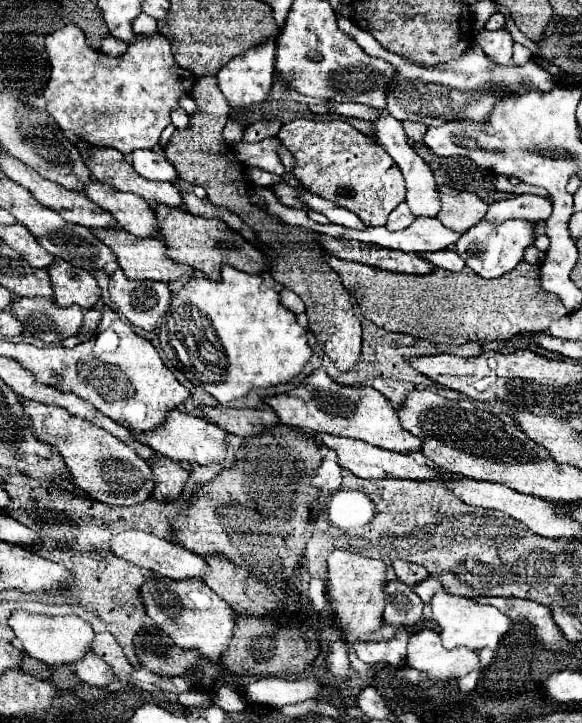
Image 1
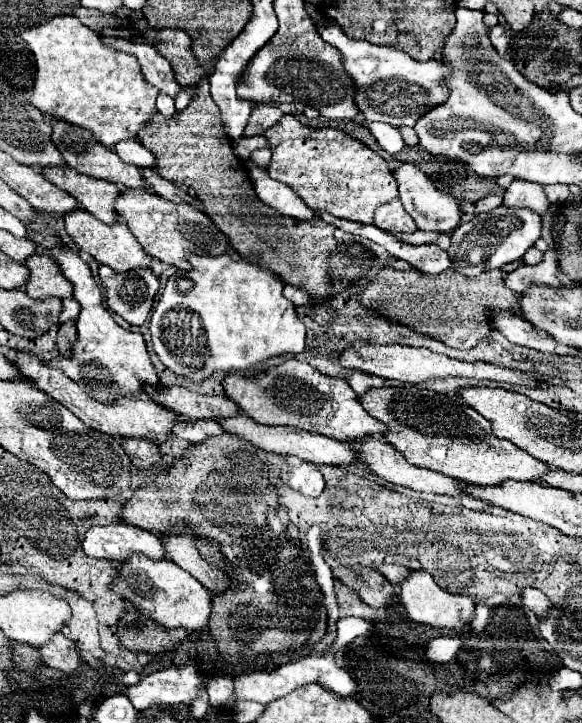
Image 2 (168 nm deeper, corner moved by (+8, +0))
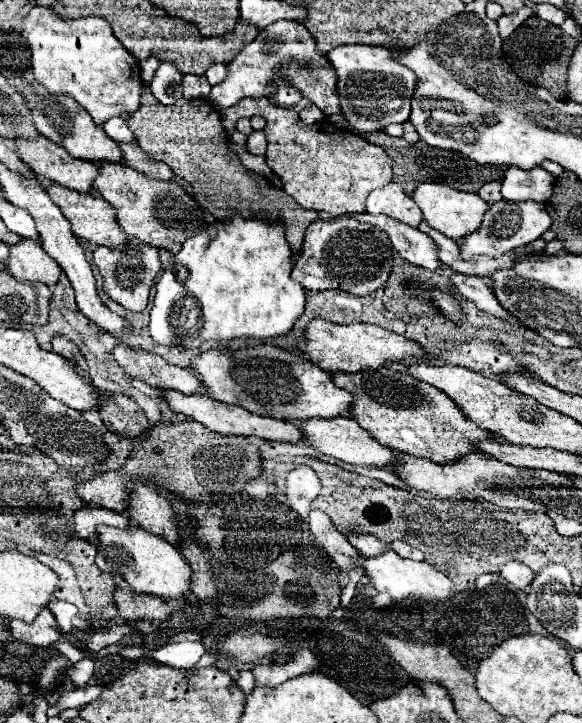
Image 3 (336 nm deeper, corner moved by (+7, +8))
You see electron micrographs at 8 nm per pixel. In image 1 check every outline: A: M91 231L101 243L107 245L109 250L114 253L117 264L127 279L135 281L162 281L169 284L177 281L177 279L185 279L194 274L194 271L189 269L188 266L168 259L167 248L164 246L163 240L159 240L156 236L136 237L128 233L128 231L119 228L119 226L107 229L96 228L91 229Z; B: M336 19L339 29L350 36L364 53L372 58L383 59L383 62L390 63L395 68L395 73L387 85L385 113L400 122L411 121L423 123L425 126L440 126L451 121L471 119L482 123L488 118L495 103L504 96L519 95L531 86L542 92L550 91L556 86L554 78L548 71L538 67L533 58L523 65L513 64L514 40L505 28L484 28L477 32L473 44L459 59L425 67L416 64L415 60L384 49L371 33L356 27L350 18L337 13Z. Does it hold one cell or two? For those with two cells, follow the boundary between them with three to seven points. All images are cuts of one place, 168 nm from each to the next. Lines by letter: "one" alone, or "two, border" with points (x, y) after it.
A: one
B: two, border (474, 42), (495, 62), (505, 65), (513, 64)

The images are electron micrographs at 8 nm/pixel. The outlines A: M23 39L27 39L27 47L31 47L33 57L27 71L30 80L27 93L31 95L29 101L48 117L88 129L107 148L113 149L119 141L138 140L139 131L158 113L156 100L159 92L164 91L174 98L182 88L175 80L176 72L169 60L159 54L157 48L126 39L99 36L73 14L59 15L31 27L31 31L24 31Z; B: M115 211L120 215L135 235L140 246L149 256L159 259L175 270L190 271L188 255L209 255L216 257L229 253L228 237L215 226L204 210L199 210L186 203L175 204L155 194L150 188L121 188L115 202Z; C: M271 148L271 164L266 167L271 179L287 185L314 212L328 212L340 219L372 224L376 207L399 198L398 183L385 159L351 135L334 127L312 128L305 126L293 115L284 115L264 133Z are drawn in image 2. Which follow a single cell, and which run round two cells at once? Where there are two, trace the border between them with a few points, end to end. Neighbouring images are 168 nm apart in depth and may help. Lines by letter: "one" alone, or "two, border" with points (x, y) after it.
A: two, border (100, 36), (99, 39), (106, 46), (132, 54), (136, 58), (144, 78), (159, 91)
B: one
C: one

